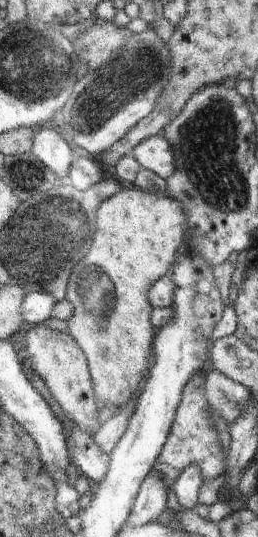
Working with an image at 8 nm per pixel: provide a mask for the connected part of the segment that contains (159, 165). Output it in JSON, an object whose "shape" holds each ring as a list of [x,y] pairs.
{"shape":[[[165,136],[149,137],[132,149],[141,168],[167,179],[175,171],[173,152]]]}

